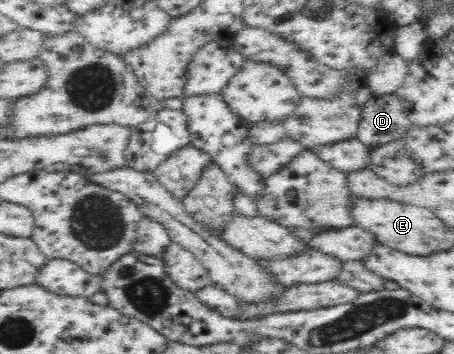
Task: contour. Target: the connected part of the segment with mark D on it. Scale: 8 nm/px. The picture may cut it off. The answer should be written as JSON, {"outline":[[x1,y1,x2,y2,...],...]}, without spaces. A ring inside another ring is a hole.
{"outline":[[387,93,379,96,371,95,368,101,362,106,356,139,365,145,376,148,389,142,402,140,409,127,410,120,402,111,395,93]]}

